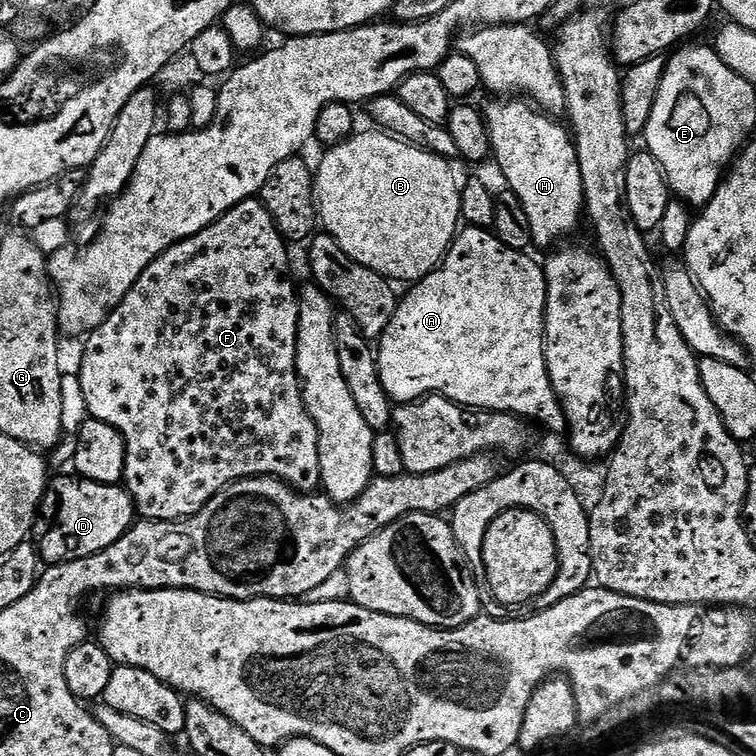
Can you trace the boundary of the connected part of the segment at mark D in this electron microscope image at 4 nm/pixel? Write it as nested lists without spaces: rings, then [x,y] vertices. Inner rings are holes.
[[[53,475],[49,479],[40,510],[36,513],[34,545],[41,561],[48,566],[90,558],[90,554],[114,546],[137,519],[134,502],[120,484],[99,484],[72,476]]]

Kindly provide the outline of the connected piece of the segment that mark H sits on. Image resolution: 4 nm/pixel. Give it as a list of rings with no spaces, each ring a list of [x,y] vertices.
[[[496,98],[493,101],[493,104],[488,109],[485,107],[482,112],[492,143],[491,159],[496,160],[497,166],[500,167],[500,172],[508,183],[505,184],[507,191],[520,199],[522,210],[526,210],[526,218],[530,218],[533,245],[537,249],[551,249],[557,243],[555,240],[574,231],[580,224],[580,216],[582,220],[585,215],[582,170],[578,166],[576,145],[569,129],[563,123],[555,124],[551,115],[537,110],[531,103],[520,98],[512,98],[507,102]]]

